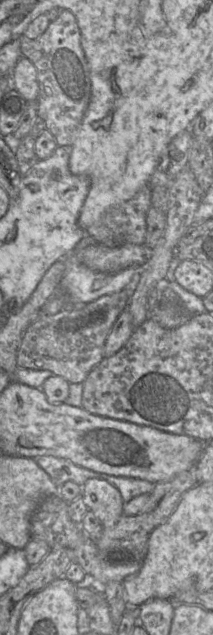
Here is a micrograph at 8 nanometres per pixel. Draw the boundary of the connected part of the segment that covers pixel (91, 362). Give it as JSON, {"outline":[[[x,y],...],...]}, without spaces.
{"outline":[[[121,290],[90,303],[66,307],[52,315],[40,315],[22,336],[16,357],[18,368],[48,370],[69,383],[83,383],[90,371],[105,358],[106,338],[127,302],[127,291]]]}

